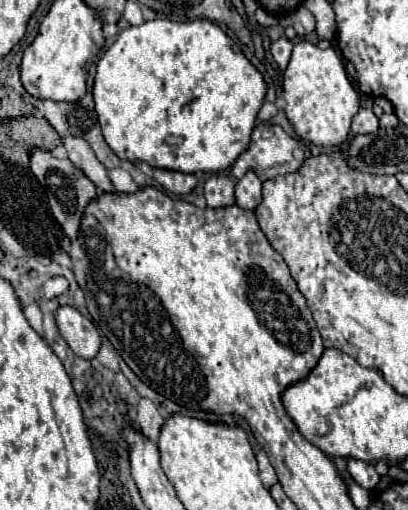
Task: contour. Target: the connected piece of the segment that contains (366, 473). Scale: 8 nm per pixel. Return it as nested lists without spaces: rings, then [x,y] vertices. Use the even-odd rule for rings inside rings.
[[[349,459],[347,471],[351,473],[353,481],[355,481],[357,485],[361,485],[363,489],[373,489],[373,487],[379,483],[379,475],[377,475],[375,467],[373,467],[373,465],[367,465],[365,461]]]

